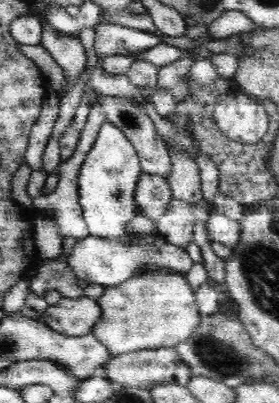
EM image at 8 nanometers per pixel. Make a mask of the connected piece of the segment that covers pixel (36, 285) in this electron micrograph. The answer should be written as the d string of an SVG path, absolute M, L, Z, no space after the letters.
M74 238L64 239L61 257L51 261L41 258L38 260L34 266L37 273L30 281L31 292L43 295L48 290L56 289L63 297L69 299L82 298L85 295L84 288L76 283L78 278L66 261L76 242L77 240Z

